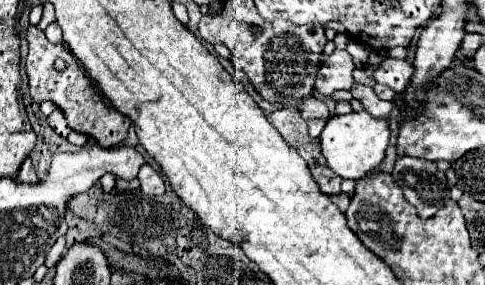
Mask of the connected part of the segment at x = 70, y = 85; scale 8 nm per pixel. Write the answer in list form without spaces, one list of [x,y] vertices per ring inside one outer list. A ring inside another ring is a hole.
[[[29,26],[27,30],[27,42],[29,42],[29,56],[27,56],[27,76],[29,76],[29,86],[31,86],[31,96],[35,102],[51,100],[57,108],[65,112],[65,118],[69,126],[75,132],[83,132],[87,136],[97,138],[101,148],[115,148],[121,146],[123,140],[127,138],[127,130],[131,126],[131,120],[125,118],[119,112],[113,112],[103,104],[101,94],[95,90],[79,62],[73,58],[69,48],[63,44],[51,44],[45,38],[45,32],[41,32],[37,26]],[[61,58],[65,60],[65,70],[55,70],[55,60]]]

